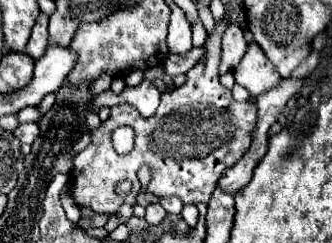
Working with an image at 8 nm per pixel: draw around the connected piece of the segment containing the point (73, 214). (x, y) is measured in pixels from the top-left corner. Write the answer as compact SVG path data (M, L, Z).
M64 187L64 191L62 191L62 205L64 205L66 217L68 217L74 225L80 225L80 209L78 209L78 205L74 205L72 199L70 199L70 187Z

